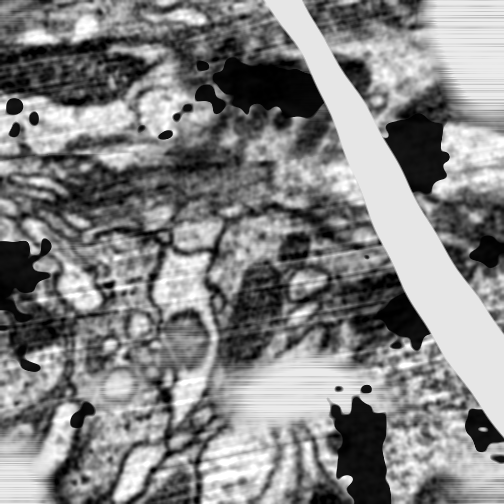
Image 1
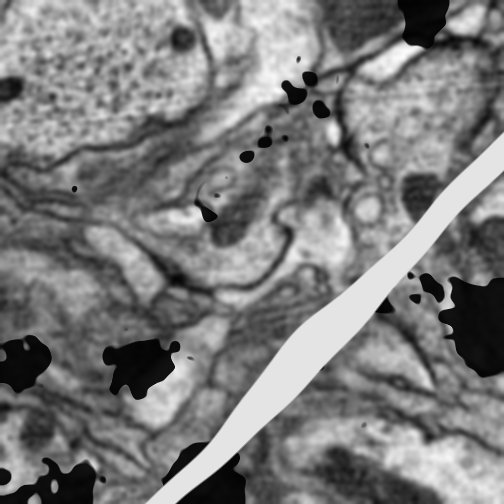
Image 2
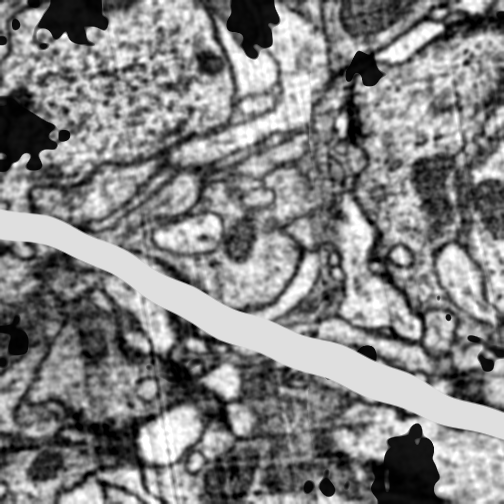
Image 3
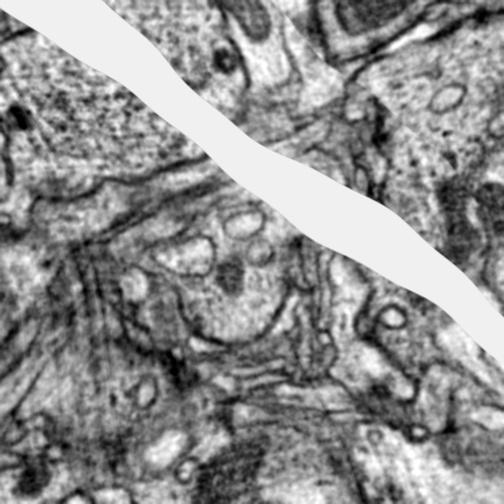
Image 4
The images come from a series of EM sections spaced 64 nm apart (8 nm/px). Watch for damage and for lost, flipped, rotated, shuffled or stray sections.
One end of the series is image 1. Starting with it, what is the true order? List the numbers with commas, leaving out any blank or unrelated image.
1, 2, 3, 4

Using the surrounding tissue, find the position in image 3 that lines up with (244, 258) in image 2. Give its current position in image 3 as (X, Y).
(259, 272)

